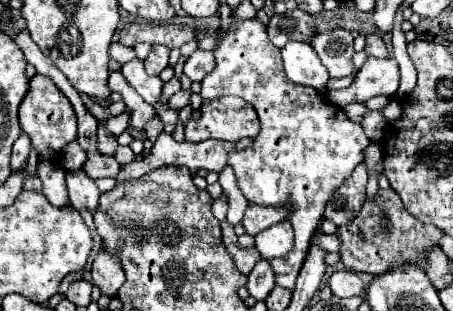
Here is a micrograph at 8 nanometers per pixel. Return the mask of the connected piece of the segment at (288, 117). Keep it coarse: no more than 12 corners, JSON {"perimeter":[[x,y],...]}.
{"perimeter":[[256,18],[234,20],[200,96],[260,120],[228,166],[248,202],[288,208],[292,290],[332,190],[370,138],[286,78]]}

